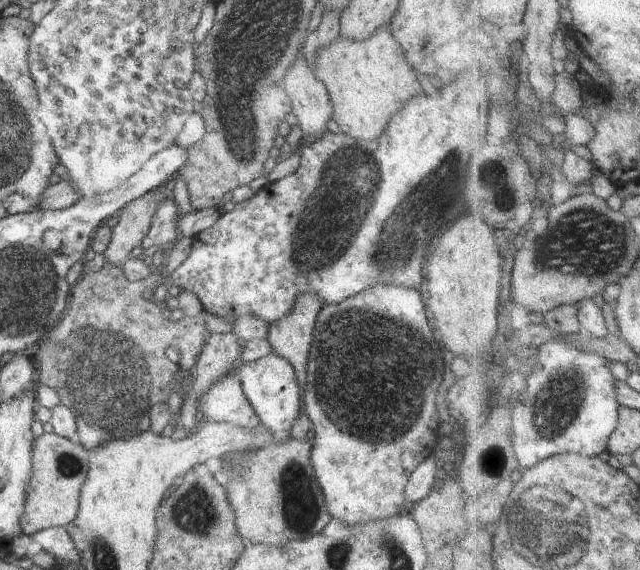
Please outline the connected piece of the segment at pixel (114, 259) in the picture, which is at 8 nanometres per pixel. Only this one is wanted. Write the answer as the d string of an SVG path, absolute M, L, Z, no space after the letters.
M152 190L116 214L119 223L112 230L108 249L104 252L108 263L121 267L129 259L129 253L141 246L162 200L160 191Z

